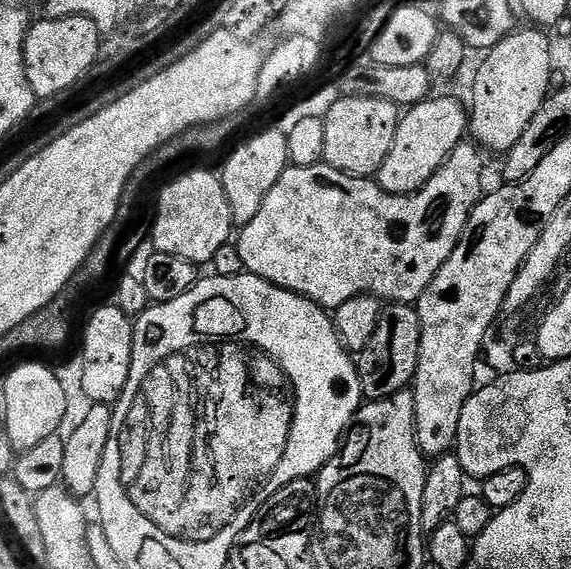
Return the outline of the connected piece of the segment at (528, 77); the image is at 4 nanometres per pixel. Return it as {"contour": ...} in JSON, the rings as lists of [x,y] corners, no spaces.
{"contour":[[[528,27],[532,28],[513,30],[505,40],[487,49],[485,56],[488,57],[481,62],[472,80],[470,136],[489,153],[507,154],[512,149],[514,142],[522,138],[526,126],[530,126],[534,114],[542,110],[542,102],[553,87],[552,44],[546,33],[536,29],[539,27]]]}

